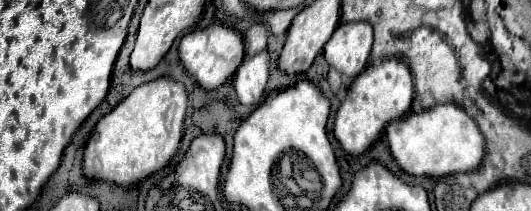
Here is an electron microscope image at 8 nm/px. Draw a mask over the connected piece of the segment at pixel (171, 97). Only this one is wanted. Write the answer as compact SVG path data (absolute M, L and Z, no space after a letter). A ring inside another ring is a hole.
M168 77L136 87L120 105L96 123L84 149L82 169L86 179L108 181L130 189L164 169L176 155L182 139L186 99L184 85Z

